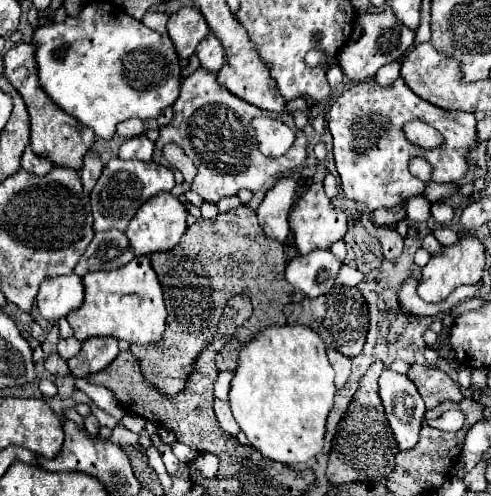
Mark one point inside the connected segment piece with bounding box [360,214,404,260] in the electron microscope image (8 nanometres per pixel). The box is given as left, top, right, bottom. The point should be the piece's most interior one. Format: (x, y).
(392, 243)

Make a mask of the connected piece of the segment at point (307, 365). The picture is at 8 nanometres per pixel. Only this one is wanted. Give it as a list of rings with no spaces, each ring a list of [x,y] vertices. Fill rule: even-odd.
[[[272,326],[240,350],[236,376],[230,388],[230,406],[250,444],[264,456],[294,466],[314,460],[324,448],[326,418],[334,406],[334,370],[326,358],[322,338],[306,326]]]

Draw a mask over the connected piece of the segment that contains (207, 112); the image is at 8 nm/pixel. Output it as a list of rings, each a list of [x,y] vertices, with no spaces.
[[[198,68],[194,74],[190,74],[180,82],[180,96],[172,108],[174,118],[170,124],[160,126],[160,138],[154,142],[152,160],[158,164],[166,162],[162,156],[162,148],[168,142],[176,142],[178,146],[182,146],[186,156],[198,168],[198,174],[194,176],[190,190],[196,192],[204,202],[216,204],[220,198],[234,196],[242,188],[258,192],[268,180],[286,176],[290,170],[298,168],[306,160],[306,136],[302,130],[294,128],[292,114],[284,112],[278,114],[276,120],[282,120],[288,128],[292,128],[296,140],[284,156],[280,158],[264,156],[258,148],[252,120],[256,116],[270,116],[270,114],[230,94],[216,82],[216,74],[208,74],[204,72],[204,68]]]

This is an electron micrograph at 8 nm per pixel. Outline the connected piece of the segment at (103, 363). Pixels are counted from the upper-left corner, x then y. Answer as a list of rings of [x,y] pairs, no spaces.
[[[90,338],[82,344],[80,354],[68,360],[70,372],[78,378],[86,378],[98,370],[104,370],[118,356],[118,352],[120,350],[114,338]]]

